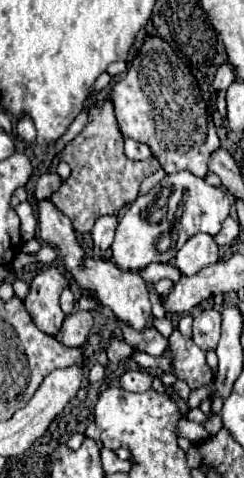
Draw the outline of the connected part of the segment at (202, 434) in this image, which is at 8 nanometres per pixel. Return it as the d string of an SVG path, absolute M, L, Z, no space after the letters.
M187 419L179 421L177 433L183 435L183 437L187 437L191 443L201 443L201 441L205 441L209 437L207 429L201 423L193 423L193 421L187 421Z

